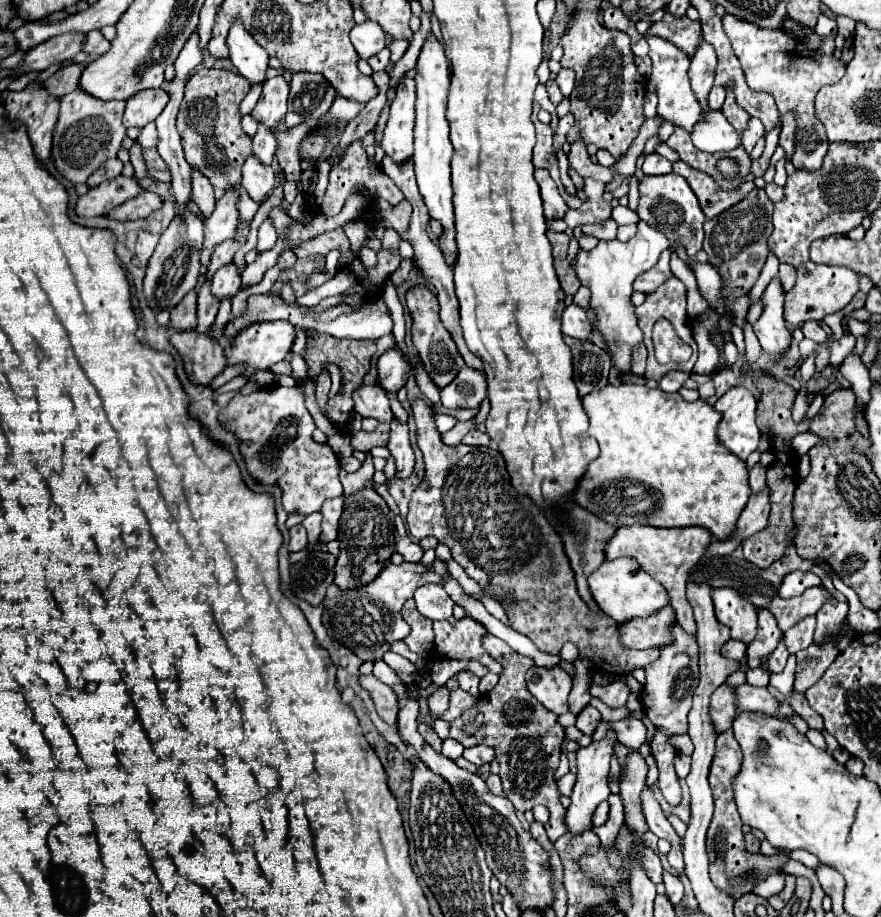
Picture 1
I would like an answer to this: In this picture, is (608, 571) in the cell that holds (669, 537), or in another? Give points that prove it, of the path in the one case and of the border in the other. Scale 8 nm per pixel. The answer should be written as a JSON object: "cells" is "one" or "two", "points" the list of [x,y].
{"cells":"two","points":[[604,561],[616,560],[622,557],[634,558],[645,572],[648,572],[657,582],[663,585],[668,594],[668,605]]}

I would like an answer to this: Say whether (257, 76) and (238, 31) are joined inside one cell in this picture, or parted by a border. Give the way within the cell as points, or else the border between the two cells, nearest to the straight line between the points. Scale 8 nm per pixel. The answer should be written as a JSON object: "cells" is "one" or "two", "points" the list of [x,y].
{"cells":"one","points":[[253,60]]}

